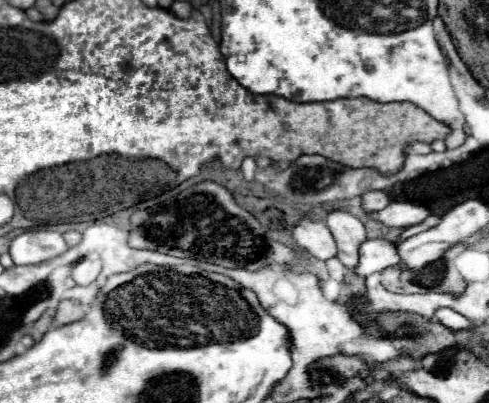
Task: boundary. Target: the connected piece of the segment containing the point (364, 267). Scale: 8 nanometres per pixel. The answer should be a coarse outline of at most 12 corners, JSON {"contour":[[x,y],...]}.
{"contour":[[368,239],[358,249],[356,275],[396,267],[394,243]]}

